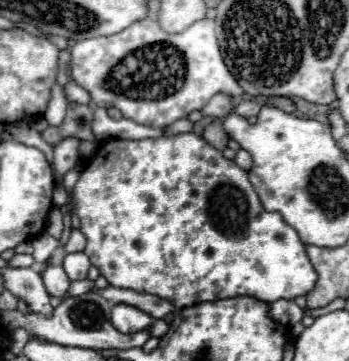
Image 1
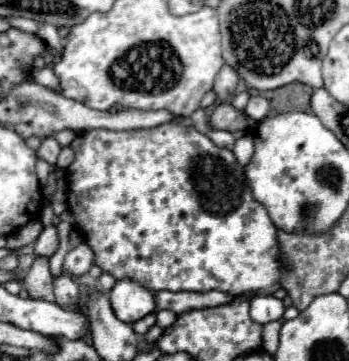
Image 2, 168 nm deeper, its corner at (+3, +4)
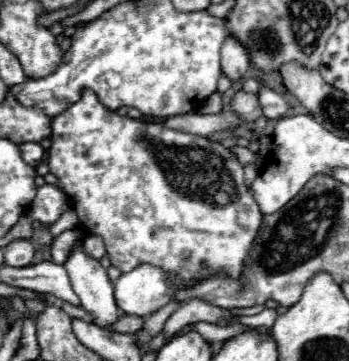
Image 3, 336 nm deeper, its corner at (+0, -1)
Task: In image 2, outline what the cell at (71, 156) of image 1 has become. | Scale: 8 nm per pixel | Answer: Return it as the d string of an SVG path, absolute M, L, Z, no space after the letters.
M45 138L43 142L41 142L41 146L37 148L37 158L41 158L41 160L45 160L47 164L55 164L57 162L57 156L59 156L59 152L61 152L61 146L57 144L57 140L55 138Z

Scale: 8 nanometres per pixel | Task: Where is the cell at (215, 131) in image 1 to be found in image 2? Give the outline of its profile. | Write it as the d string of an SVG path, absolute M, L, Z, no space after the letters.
M221 102L211 114L211 126L227 132L247 130L247 114L243 110L237 110L231 102Z

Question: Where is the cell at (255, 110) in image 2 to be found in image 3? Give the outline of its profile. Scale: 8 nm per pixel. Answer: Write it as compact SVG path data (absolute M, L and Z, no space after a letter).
M262 87L258 99L260 99L260 103L262 103L262 113L264 113L264 117L270 119L270 121L276 121L276 119L284 117L286 111L288 111L288 103L284 101L284 97L278 95L278 93L274 93L274 91L268 89L268 87Z

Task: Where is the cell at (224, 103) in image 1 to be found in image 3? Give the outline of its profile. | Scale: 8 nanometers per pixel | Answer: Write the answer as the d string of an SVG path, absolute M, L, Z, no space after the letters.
M226 37L222 45L222 73L230 81L240 81L248 69L250 61L246 49L234 37Z

